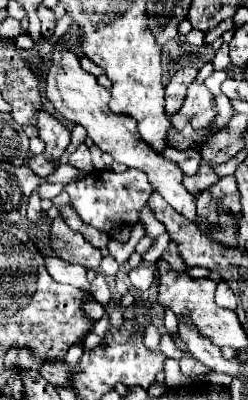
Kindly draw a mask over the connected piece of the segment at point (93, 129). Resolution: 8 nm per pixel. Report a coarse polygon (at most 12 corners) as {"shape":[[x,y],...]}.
{"shape":[[67,50],[53,52],[47,98],[155,192],[201,228],[183,172],[109,110],[111,92]]}

